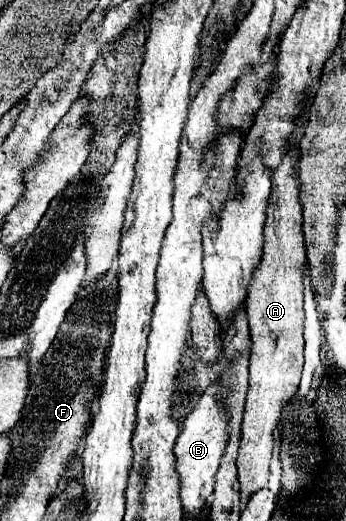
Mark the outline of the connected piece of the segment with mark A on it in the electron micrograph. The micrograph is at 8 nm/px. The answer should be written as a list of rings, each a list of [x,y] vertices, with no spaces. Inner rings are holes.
[[[298,131],[290,137],[290,151],[282,165],[272,173],[272,193],[268,199],[268,219],[264,227],[264,255],[260,267],[254,273],[254,281],[248,289],[246,315],[250,323],[252,351],[250,351],[250,387],[246,395],[246,409],[240,429],[240,451],[236,459],[240,499],[248,501],[260,487],[266,487],[270,475],[270,461],[274,453],[274,429],[280,423],[282,409],[296,395],[302,375],[302,267],[306,265],[306,249],[302,235],[302,207],[300,207],[300,183],[294,169],[294,141]]]

